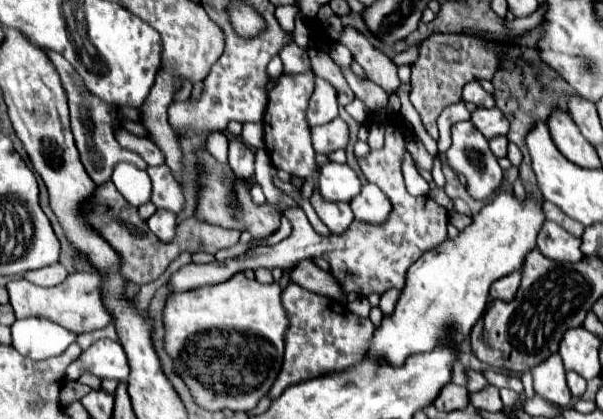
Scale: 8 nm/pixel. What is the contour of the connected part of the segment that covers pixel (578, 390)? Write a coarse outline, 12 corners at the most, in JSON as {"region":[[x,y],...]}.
{"region":[[567,372],[573,398],[585,394],[587,382],[575,372]]}

